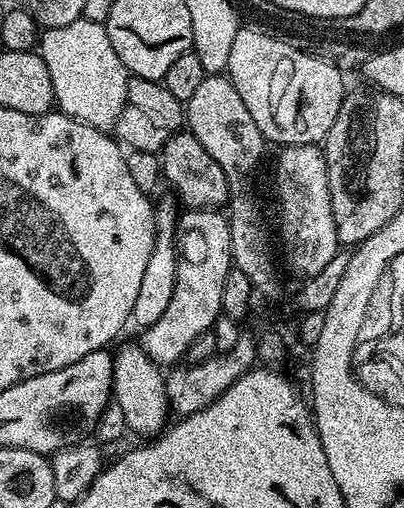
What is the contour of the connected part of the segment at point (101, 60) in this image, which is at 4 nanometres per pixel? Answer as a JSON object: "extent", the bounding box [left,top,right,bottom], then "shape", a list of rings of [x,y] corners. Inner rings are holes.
{"extent":[36,19,132,130],"shape":[[[80,19],[68,22],[68,26],[45,29],[36,51],[44,66],[48,66],[54,87],[54,103],[65,116],[93,128],[110,130],[115,127],[128,103],[127,92],[132,80],[124,62],[120,62],[116,50],[112,50],[105,24]]]}

